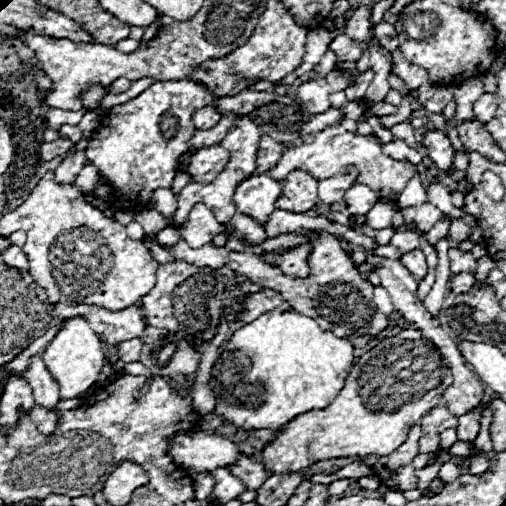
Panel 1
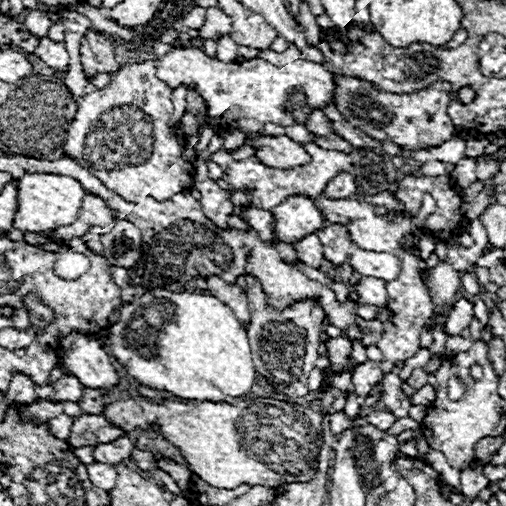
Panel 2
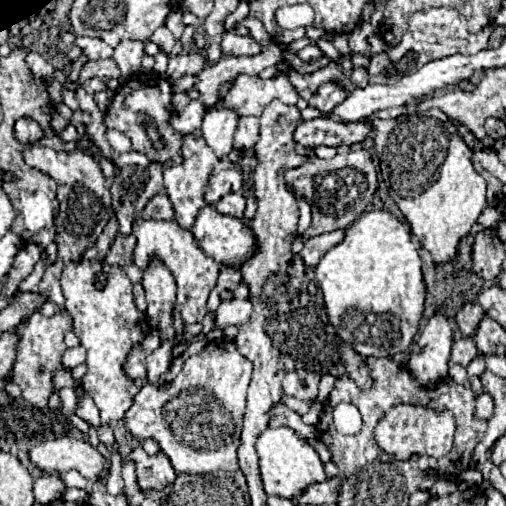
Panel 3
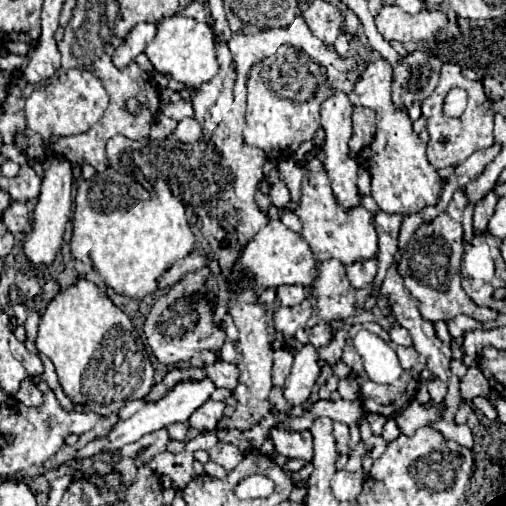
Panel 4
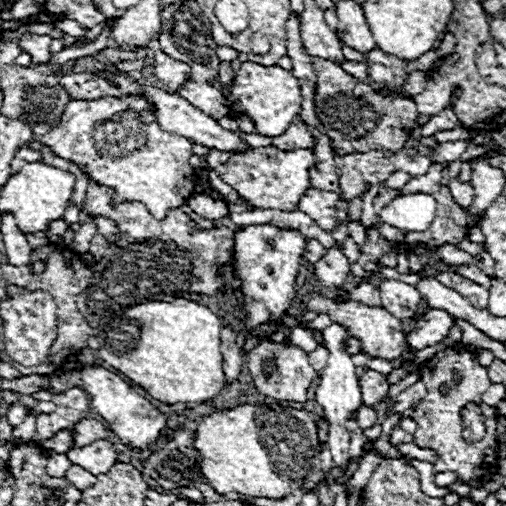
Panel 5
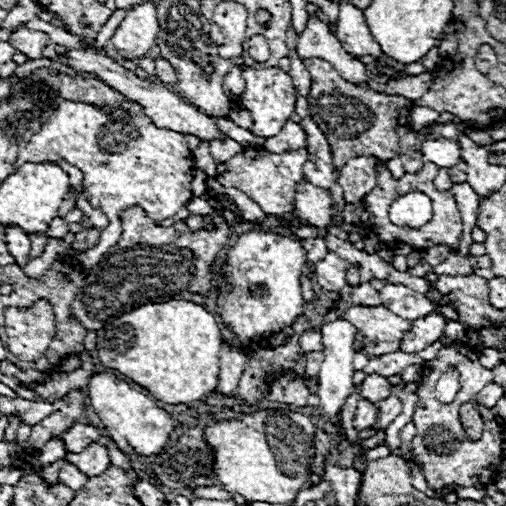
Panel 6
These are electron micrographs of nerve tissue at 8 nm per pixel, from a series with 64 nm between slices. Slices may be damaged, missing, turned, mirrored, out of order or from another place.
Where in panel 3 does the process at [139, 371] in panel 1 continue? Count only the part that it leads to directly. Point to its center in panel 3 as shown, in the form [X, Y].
[313, 417]

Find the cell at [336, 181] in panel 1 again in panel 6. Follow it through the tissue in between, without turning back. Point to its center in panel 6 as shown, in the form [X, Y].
[409, 305]

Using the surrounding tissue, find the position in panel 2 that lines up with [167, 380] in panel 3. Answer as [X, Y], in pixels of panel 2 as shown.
[167, 126]

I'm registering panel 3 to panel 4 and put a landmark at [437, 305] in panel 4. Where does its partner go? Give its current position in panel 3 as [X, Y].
[85, 172]

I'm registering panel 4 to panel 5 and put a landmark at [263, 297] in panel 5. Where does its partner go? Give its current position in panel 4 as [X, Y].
[227, 278]

